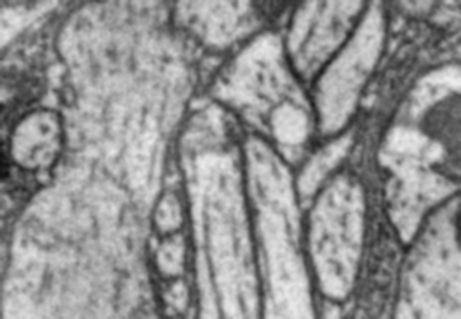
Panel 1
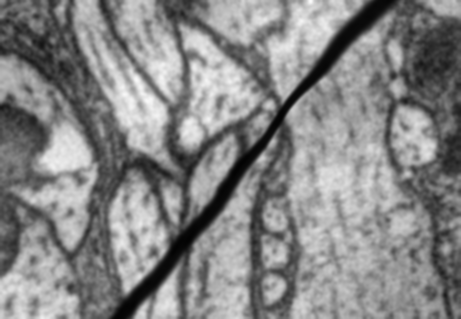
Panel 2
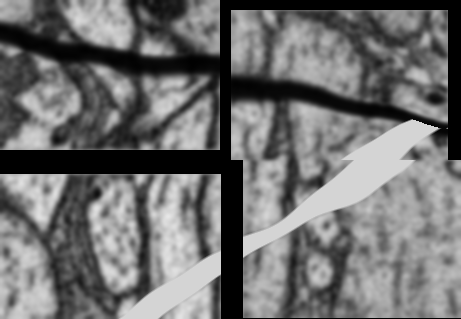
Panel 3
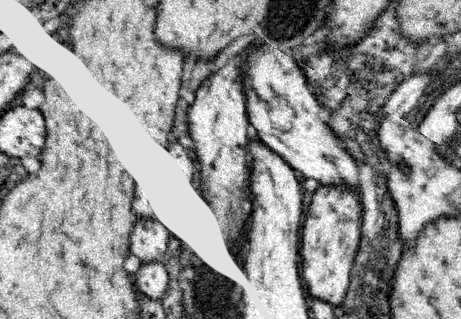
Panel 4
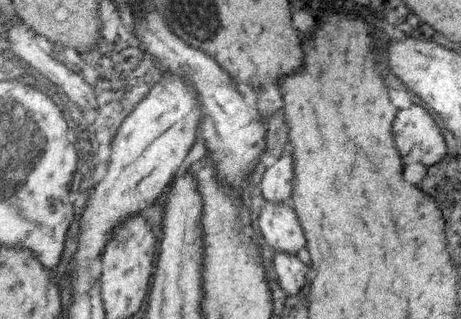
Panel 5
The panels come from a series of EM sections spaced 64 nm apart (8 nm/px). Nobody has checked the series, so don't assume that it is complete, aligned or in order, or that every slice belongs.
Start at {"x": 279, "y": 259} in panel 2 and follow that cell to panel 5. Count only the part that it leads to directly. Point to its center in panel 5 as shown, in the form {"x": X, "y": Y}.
{"x": 279, "y": 226}

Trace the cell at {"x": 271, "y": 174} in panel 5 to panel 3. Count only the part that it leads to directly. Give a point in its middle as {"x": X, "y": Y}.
{"x": 308, "y": 164}

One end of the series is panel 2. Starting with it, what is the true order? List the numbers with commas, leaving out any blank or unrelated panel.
2, 1, 3, 4, 5

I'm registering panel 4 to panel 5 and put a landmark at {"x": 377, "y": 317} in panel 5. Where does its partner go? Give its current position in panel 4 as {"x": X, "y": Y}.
{"x": 57, "y": 313}

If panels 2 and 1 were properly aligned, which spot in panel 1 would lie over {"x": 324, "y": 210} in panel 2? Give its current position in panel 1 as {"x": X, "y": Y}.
{"x": 117, "y": 215}

